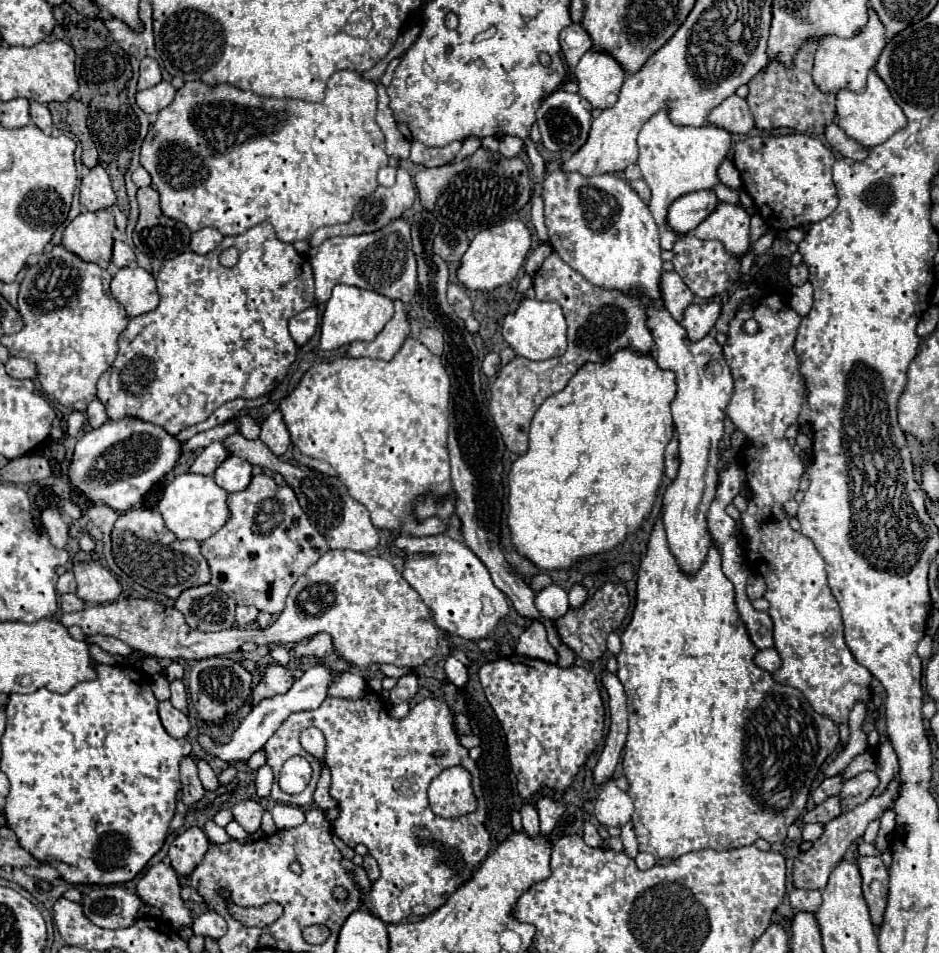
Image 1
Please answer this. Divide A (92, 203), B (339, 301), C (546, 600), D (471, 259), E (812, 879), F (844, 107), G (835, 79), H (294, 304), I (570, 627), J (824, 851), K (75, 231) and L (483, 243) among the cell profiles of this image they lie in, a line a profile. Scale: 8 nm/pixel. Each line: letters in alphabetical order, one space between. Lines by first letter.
A
B
C
D L
E J
F
G
H
I
K

